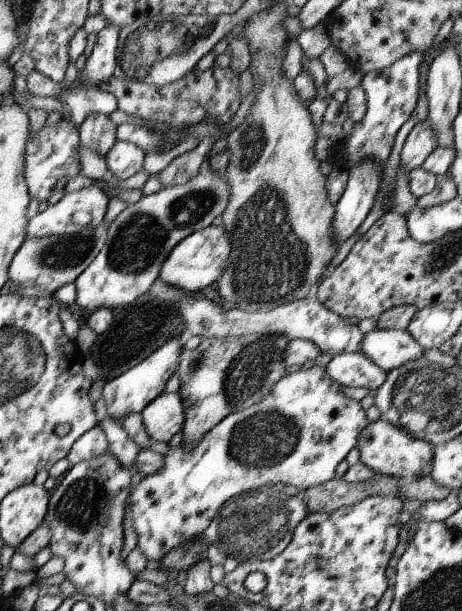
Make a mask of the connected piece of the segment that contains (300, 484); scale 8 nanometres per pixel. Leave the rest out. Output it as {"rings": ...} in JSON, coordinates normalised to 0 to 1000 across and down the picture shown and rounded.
{"rings":[[[697,601],[619,609],[563,661],[487,681],[446,705],[411,738],[403,738],[394,725],[377,732],[364,728],[359,741],[348,745],[351,764],[294,786],[297,794],[281,810],[277,831],[297,881],[292,897],[316,917],[346,921],[346,915],[394,885],[437,877],[476,827],[504,812],[554,799],[576,802],[597,791],[634,794],[652,809],[721,784],[725,764],[768,733],[775,709],[799,696],[779,660],[749,650],[742,635],[712,620]]]}

